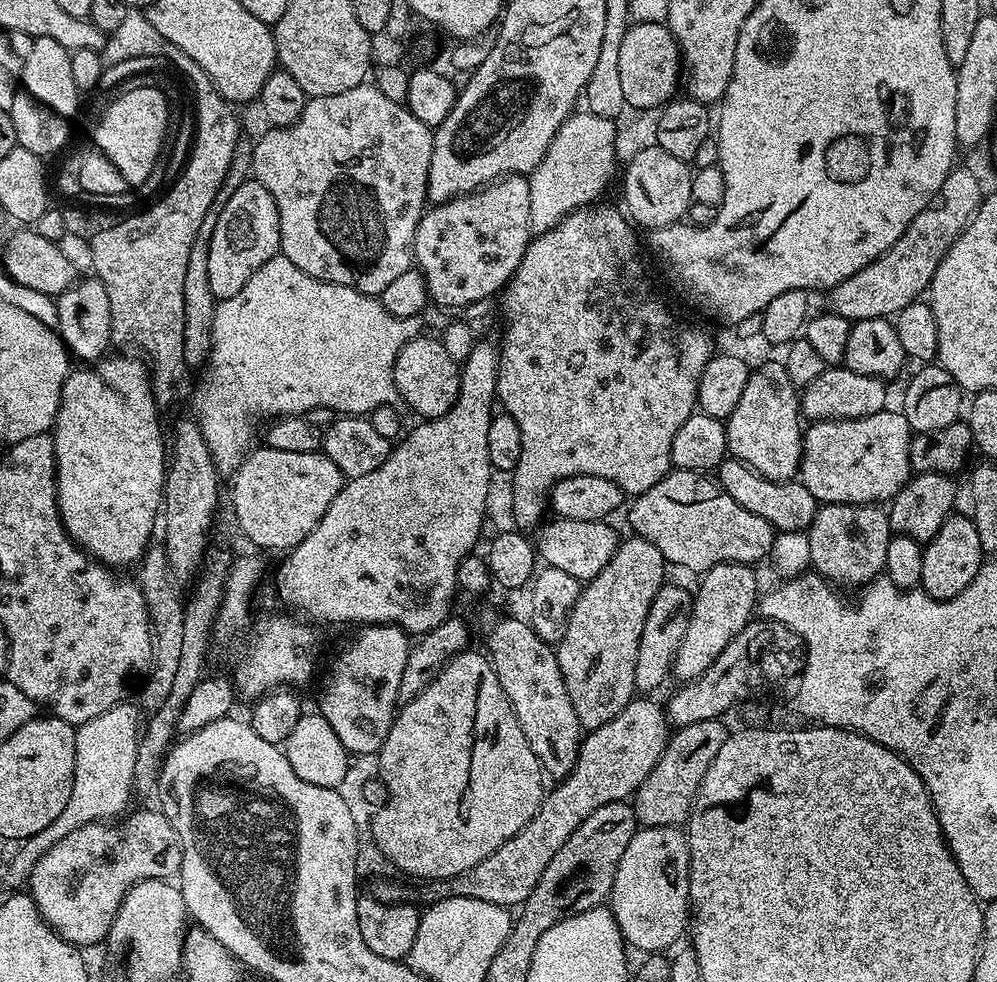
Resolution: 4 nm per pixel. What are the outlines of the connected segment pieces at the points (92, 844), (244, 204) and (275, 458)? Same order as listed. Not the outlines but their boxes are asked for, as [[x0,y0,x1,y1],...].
[[26,810,182,946],[208,178,280,301],[230,446,346,550]]

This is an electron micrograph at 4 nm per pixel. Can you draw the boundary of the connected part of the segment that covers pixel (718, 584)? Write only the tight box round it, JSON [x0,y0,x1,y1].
[670,564,758,681]

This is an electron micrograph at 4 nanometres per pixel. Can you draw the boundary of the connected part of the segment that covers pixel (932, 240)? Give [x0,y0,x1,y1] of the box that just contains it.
[831,166,981,322]

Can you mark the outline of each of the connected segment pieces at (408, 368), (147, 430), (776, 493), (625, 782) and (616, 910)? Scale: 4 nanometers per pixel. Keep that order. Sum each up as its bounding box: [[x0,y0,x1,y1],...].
[[394,335,461,420],[52,354,166,570],[718,458,818,533],[419,698,670,910],[610,826,690,954]]

